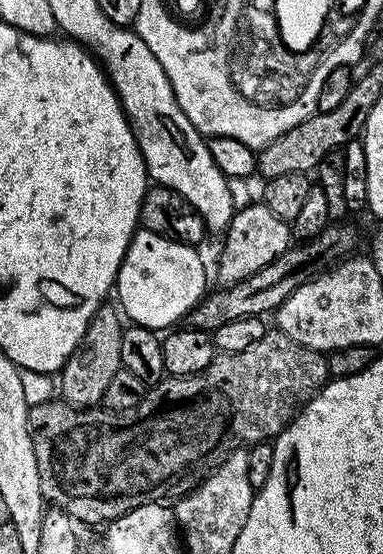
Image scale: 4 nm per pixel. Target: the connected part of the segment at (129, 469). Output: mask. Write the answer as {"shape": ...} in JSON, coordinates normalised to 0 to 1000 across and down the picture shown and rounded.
{"shape":[[[726,594],[692,596],[679,614],[663,616],[632,637],[574,637],[561,648],[504,677],[439,677],[415,691],[389,697],[376,709],[376,720],[350,731],[350,738],[326,742],[287,742],[269,733],[258,735],[185,735],[164,724],[94,724],[73,738],[73,773],[78,774],[78,796],[89,796],[89,825],[99,830],[99,861],[110,868],[110,890],[117,903],[138,913],[157,915],[172,928],[185,930],[201,946],[219,948],[240,937],[272,937],[290,940],[360,919],[384,908],[415,908],[420,904],[457,904],[520,879],[546,856],[564,848],[564,841],[606,814],[645,810],[661,800],[684,800],[718,794],[721,787],[739,782],[744,771],[783,747],[783,740],[822,717],[849,695],[862,690],[856,673],[856,650],[849,635],[822,634],[799,623],[778,623],[747,601]]]}

